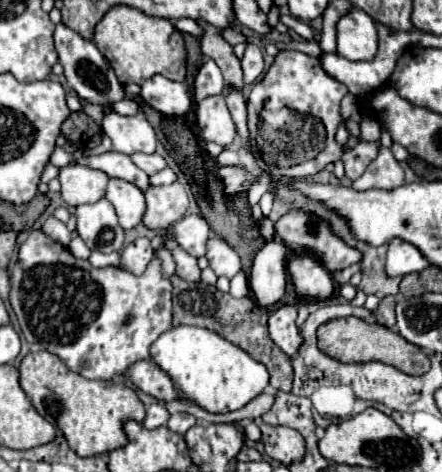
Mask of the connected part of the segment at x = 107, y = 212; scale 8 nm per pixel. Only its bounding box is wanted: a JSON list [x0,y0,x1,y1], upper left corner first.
[75,199,125,253]

